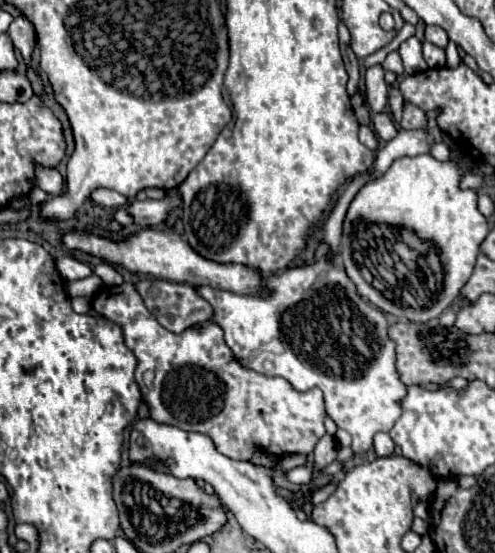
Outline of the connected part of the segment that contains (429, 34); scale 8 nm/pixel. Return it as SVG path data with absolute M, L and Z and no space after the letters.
M428 25L428 27L426 27L426 41L434 43L434 45L438 45L438 47L446 47L448 35L446 35L446 31L444 31L442 27L438 27L438 25Z

